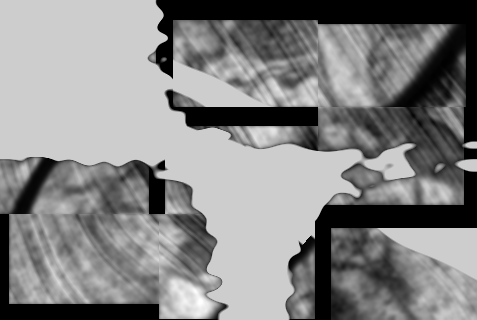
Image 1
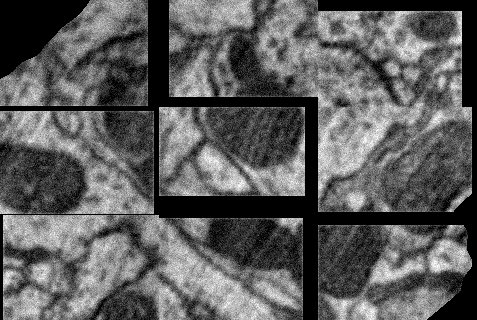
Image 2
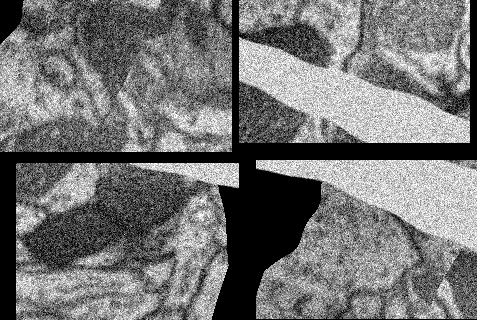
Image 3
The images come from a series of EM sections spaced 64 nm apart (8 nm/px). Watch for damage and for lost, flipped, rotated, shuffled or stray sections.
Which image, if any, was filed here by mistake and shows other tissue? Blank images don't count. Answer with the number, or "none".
none

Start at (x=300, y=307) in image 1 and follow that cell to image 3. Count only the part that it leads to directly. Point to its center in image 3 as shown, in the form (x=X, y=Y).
(x=58, y=67)

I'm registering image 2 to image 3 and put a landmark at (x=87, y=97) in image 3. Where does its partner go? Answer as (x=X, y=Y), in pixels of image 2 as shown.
(x=84, y=144)

